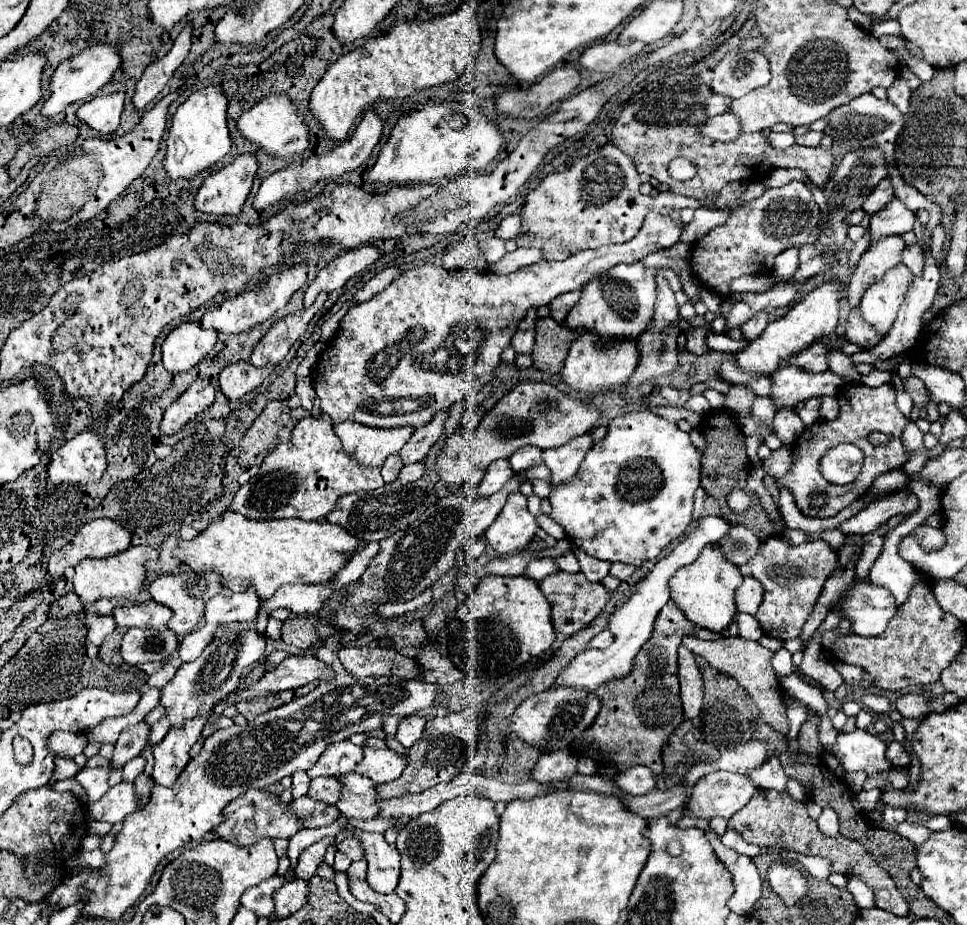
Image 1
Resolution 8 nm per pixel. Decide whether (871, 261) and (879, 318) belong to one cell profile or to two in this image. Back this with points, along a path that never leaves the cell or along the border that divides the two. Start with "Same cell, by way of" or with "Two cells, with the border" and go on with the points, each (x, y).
Two cells, with the border (859, 311), (860, 302), (866, 290), (876, 282), (879, 282), (879, 279), (882, 279), (883, 275), (887, 274), (887, 271), (900, 264)

